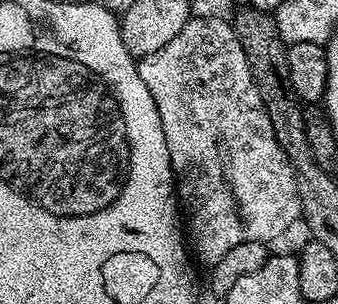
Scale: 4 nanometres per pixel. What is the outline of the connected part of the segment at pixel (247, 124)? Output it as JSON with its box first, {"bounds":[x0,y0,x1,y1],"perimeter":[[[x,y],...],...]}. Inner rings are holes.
{"bounds":[137,17,301,268],"perimeter":[[[190,17],[175,40],[163,44],[159,52],[137,62],[137,71],[143,84],[147,84],[147,92],[151,92],[155,100],[155,108],[163,124],[163,136],[167,136],[167,152],[177,177],[175,185],[187,219],[187,234],[192,249],[195,254],[197,249],[206,267],[212,268],[216,262],[223,260],[235,244],[277,238],[288,226],[299,222],[301,197],[297,191],[293,163],[285,155],[277,133],[273,131],[241,39],[228,21]]]}

